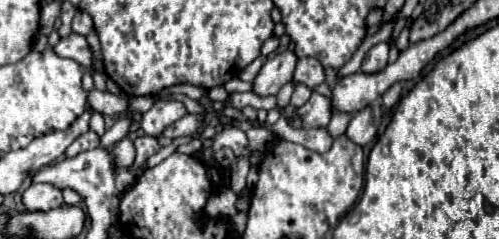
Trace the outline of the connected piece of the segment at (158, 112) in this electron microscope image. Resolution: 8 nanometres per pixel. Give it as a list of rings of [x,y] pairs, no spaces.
[[[167,99],[167,101],[157,101],[141,119],[141,129],[147,135],[161,135],[165,131],[165,127],[169,127],[171,123],[175,123],[177,119],[181,119],[187,113],[185,105],[177,99]]]

